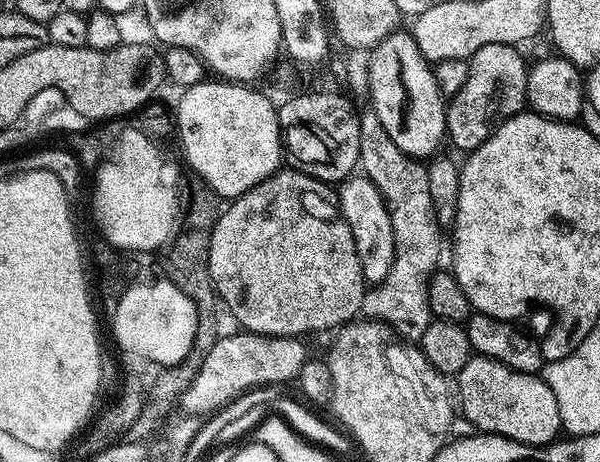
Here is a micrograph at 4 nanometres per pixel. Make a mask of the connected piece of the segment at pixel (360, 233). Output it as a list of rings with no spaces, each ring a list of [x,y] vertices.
[[[356,173],[337,188],[336,202],[342,210],[344,221],[348,221],[348,229],[352,229],[352,241],[356,241],[356,257],[360,257],[360,269],[367,284],[382,283],[384,277],[388,277],[388,269],[392,269],[396,241],[392,233],[392,217],[380,189],[376,189],[376,185],[365,175]]]

